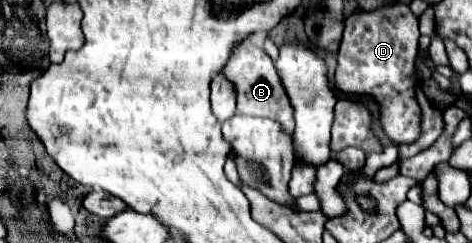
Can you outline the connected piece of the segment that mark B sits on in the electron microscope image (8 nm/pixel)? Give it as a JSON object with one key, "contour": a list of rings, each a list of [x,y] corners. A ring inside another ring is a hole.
{"contour":[[[263,32],[248,35],[248,39],[238,45],[238,51],[234,51],[234,59],[230,59],[230,63],[224,67],[224,75],[230,75],[230,79],[234,79],[238,87],[238,113],[254,115],[254,117],[270,117],[276,123],[280,123],[284,133],[292,137],[294,113],[292,113],[286,89],[282,87],[280,75],[274,67],[274,61],[264,51],[265,38],[266,35]]]}

